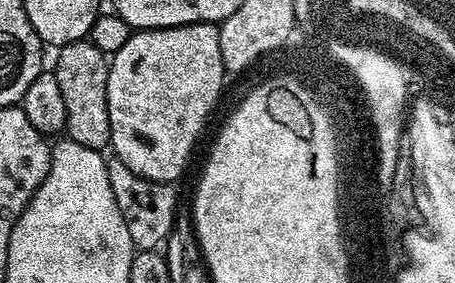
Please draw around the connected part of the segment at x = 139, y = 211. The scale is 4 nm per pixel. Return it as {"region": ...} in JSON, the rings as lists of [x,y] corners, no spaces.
{"region":[[[116,158],[107,161],[107,168],[113,197],[116,198],[121,217],[124,218],[124,224],[135,247],[139,251],[153,251],[163,245],[171,237],[176,226],[178,214],[176,214],[176,192],[173,189],[175,187],[171,183],[158,183],[140,178]]]}

